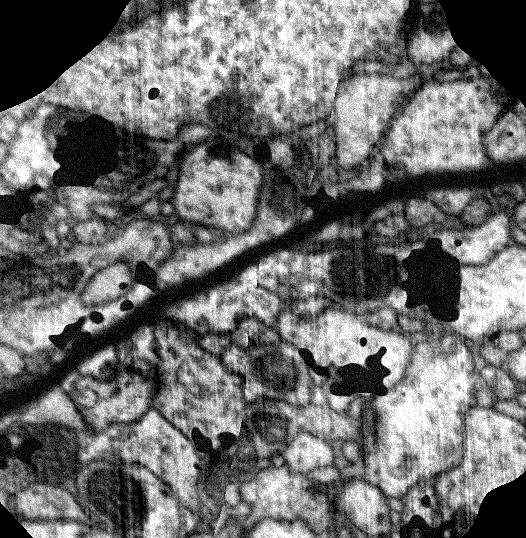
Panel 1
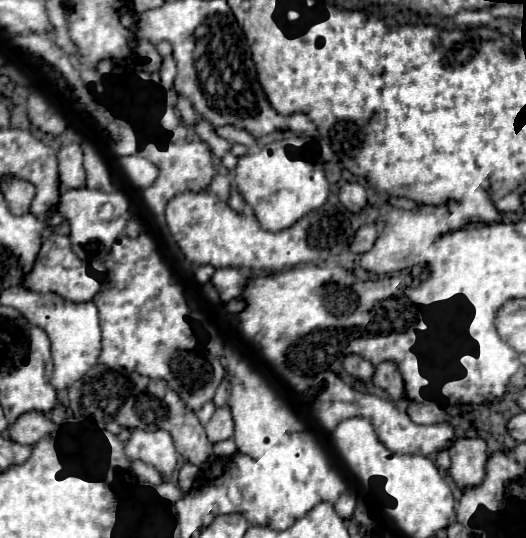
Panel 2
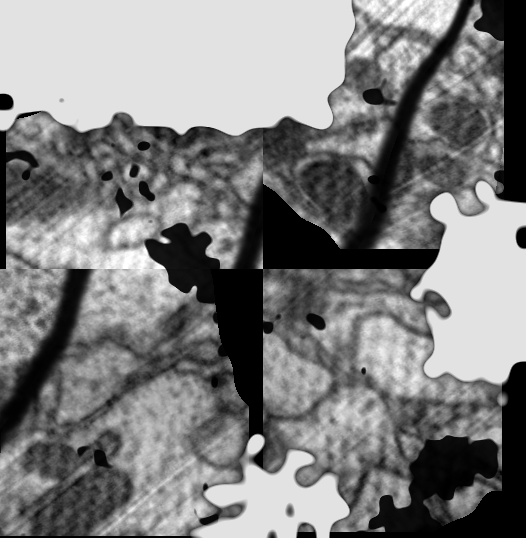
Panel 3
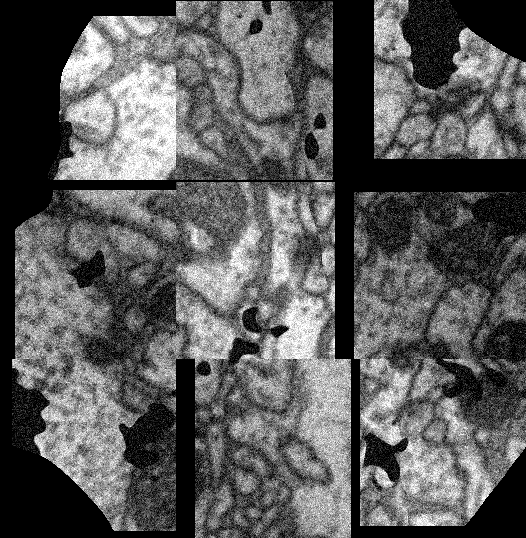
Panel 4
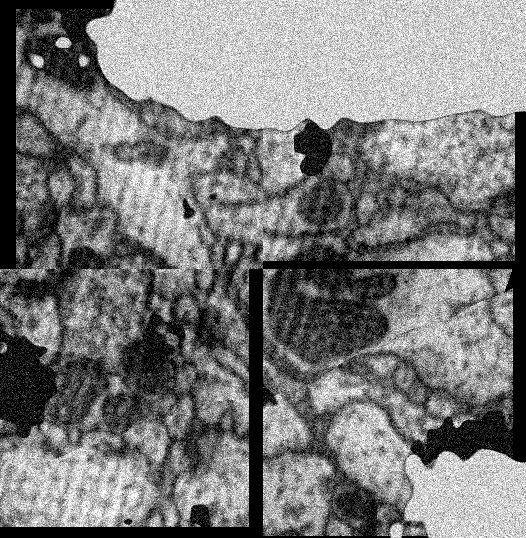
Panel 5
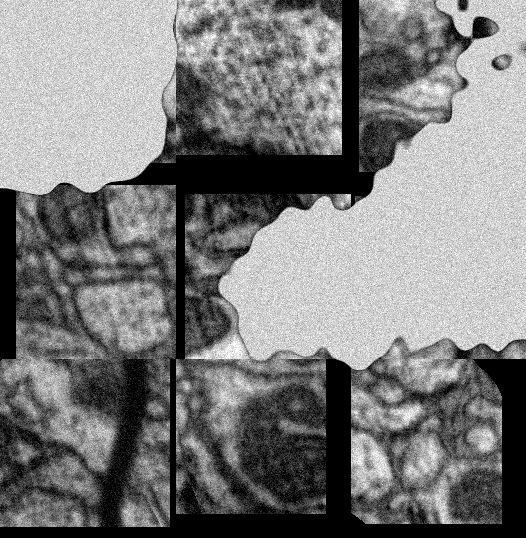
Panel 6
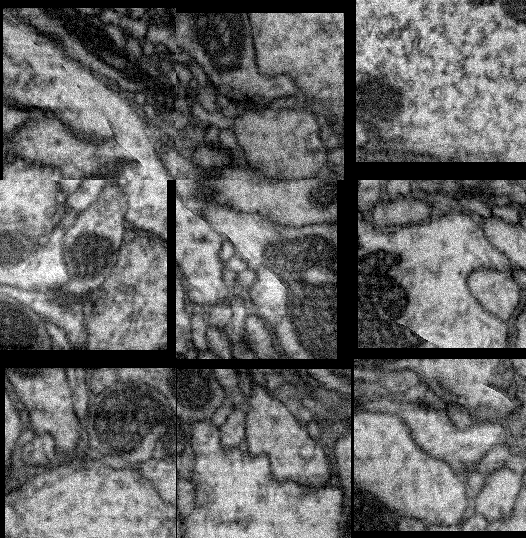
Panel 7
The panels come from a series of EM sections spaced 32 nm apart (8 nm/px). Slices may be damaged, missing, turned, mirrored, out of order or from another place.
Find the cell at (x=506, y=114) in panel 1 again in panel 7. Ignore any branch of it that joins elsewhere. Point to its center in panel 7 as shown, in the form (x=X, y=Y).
(x=497, y=292)

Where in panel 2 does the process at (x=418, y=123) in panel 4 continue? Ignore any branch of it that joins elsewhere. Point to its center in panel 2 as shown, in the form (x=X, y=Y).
(x=224, y=430)

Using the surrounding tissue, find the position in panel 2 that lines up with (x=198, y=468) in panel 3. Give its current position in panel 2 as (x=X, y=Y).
(x=484, y=334)

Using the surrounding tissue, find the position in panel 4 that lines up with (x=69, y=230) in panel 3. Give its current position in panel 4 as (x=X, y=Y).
(x=327, y=512)

